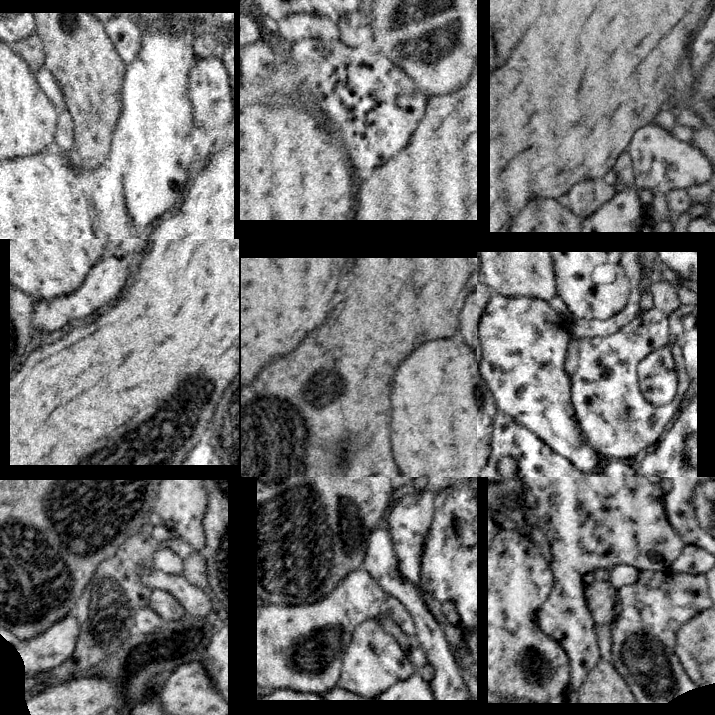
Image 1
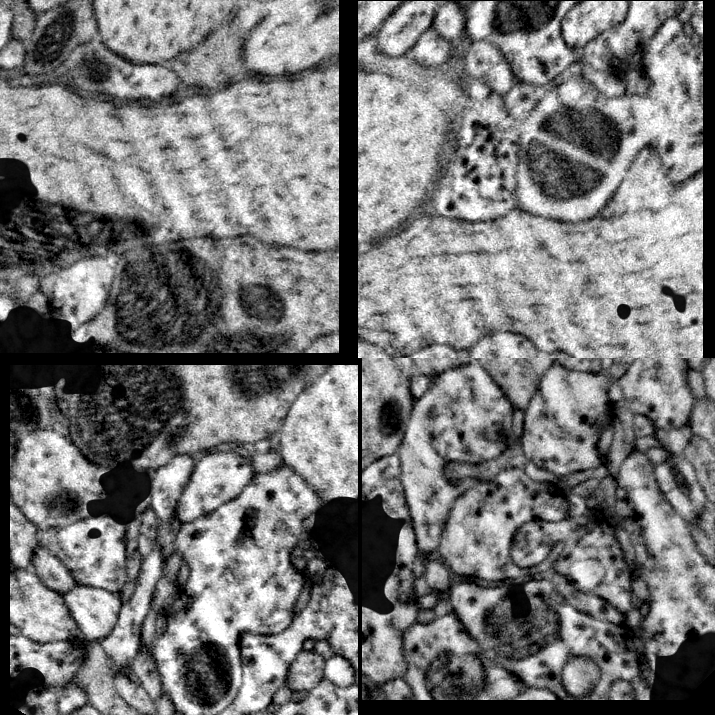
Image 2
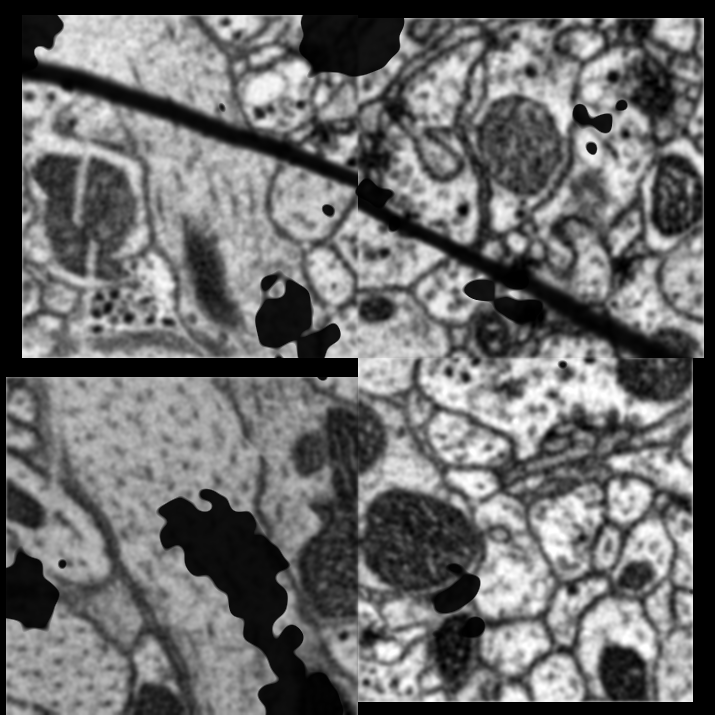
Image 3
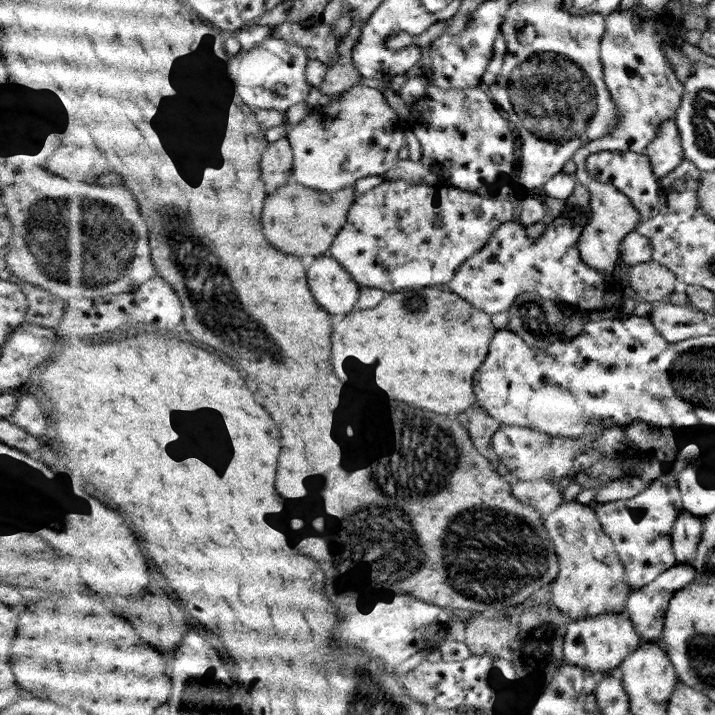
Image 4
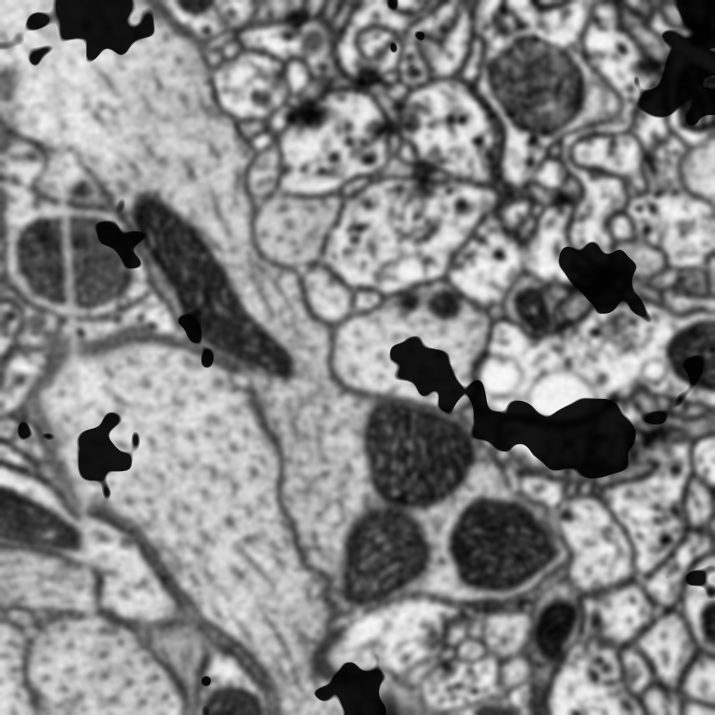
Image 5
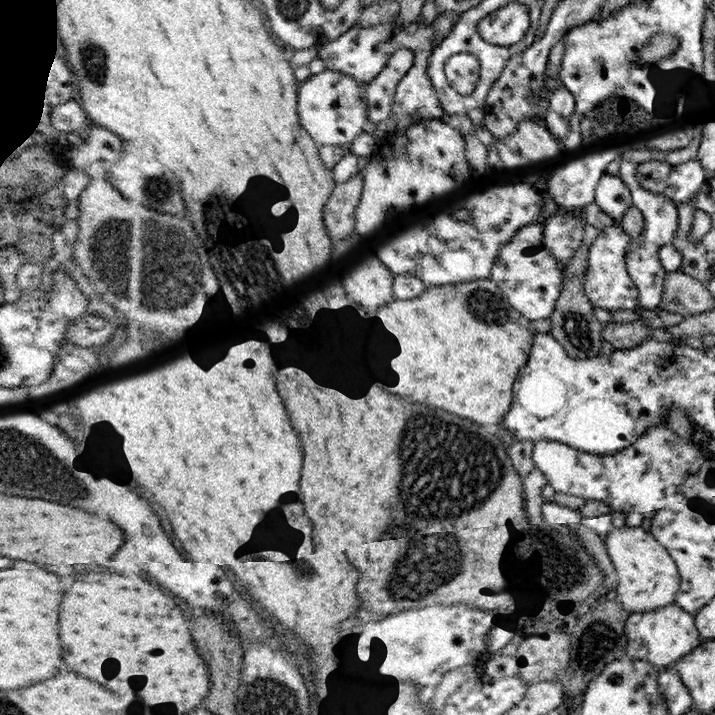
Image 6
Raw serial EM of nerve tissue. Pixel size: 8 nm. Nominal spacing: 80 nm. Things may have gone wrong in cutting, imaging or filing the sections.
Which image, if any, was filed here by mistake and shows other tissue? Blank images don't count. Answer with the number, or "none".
none

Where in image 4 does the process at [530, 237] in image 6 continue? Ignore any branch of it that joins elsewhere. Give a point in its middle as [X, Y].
[512, 264]

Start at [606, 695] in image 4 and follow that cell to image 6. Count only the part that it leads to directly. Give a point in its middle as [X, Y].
[674, 693]

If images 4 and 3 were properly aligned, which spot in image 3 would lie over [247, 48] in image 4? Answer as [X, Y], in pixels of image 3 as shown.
[255, 69]

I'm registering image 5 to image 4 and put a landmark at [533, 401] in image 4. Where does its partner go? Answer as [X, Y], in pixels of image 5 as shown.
[535, 389]

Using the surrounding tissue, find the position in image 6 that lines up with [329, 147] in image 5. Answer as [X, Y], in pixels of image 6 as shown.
[411, 186]

